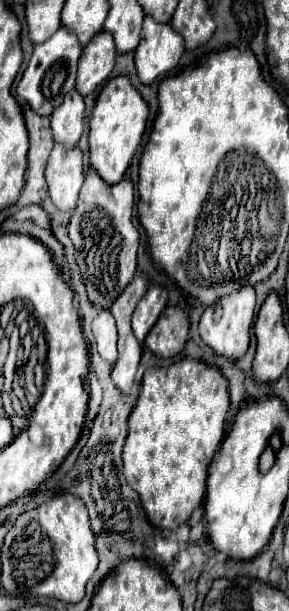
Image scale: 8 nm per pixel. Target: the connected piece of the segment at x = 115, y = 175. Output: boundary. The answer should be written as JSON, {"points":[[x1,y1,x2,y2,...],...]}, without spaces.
{"points":[[116,76,104,84,90,116,90,164,108,184,118,184,142,140,148,120,148,104,126,76]]}

